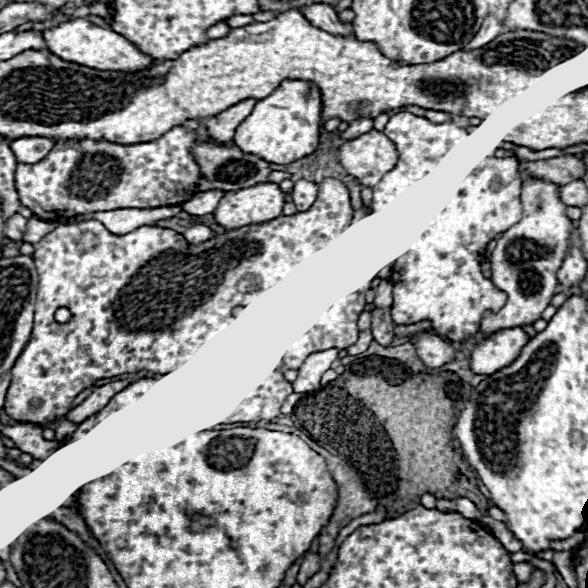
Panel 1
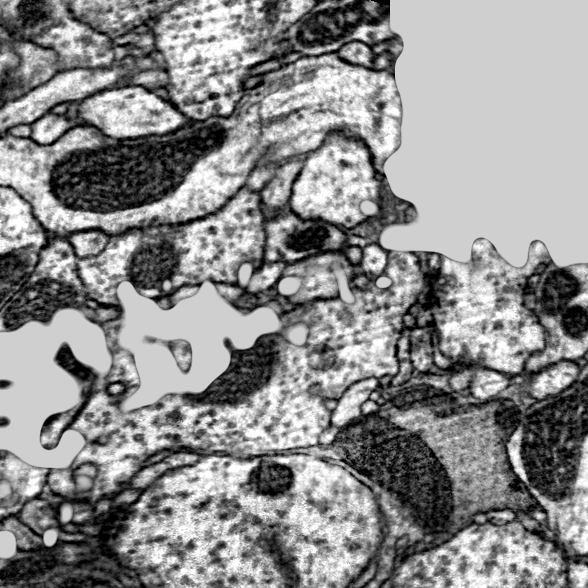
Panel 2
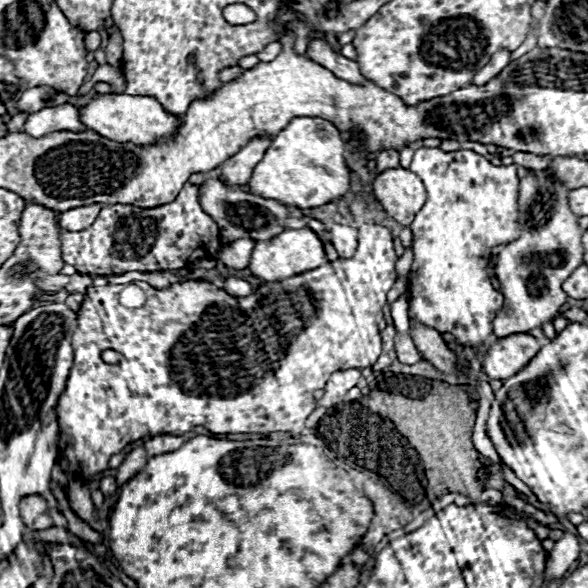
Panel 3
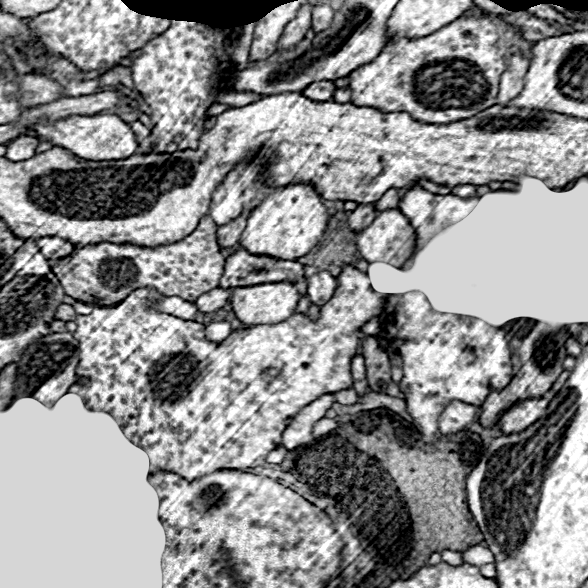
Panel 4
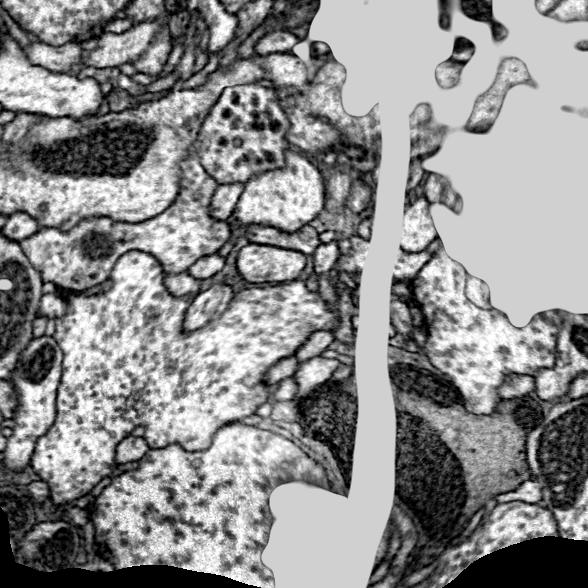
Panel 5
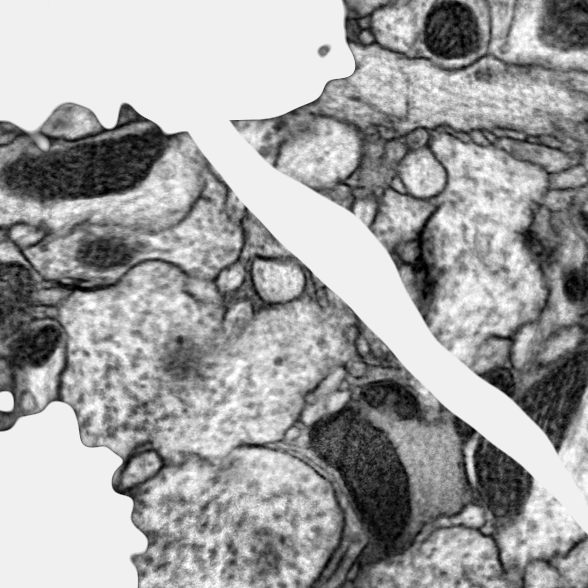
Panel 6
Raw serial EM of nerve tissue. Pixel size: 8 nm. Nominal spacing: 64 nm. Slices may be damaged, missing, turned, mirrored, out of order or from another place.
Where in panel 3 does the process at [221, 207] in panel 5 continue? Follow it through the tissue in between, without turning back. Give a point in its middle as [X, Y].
[237, 172]

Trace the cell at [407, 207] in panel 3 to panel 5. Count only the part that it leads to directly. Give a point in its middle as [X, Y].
[417, 226]

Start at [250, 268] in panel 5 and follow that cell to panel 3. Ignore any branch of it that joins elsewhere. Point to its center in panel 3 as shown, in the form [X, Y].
[296, 250]

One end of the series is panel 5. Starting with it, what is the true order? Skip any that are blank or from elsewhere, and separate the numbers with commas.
5, 6, 4, 2, 1, 3

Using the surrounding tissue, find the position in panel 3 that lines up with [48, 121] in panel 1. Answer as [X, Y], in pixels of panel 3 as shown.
[88, 196]

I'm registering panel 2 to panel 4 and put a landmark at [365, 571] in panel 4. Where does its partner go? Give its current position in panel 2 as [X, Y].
[406, 542]

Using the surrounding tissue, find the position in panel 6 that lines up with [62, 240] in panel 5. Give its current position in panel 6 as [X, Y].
[65, 250]

